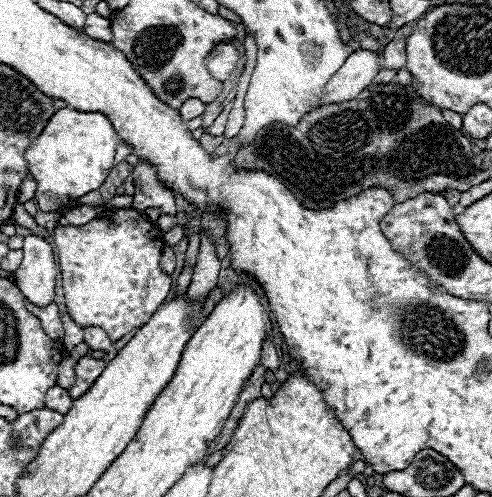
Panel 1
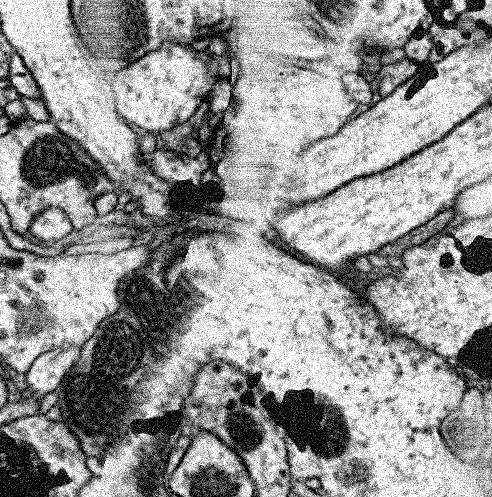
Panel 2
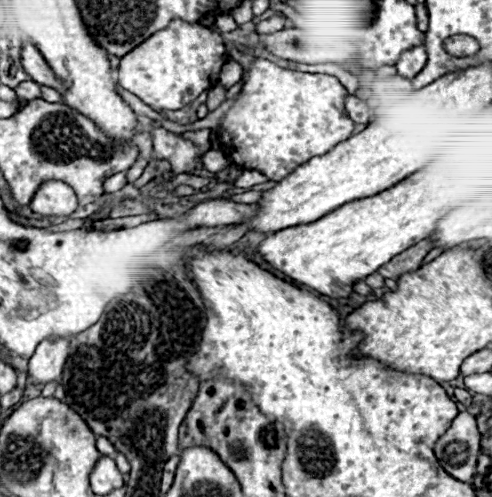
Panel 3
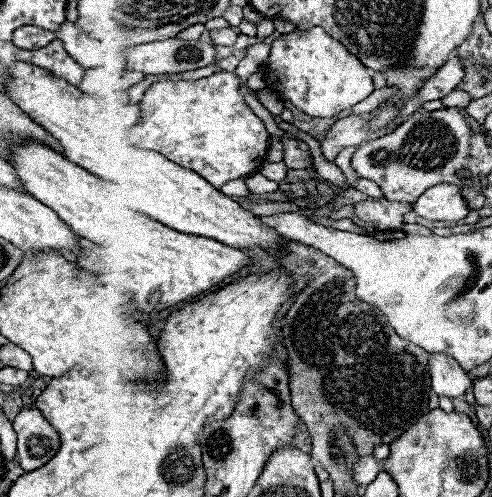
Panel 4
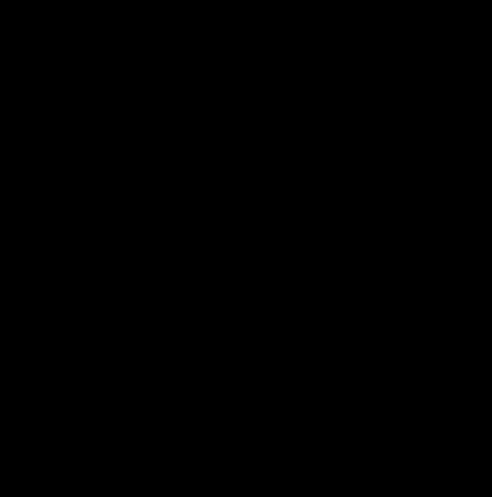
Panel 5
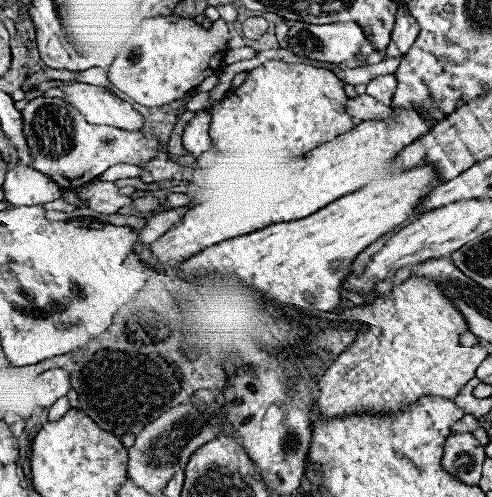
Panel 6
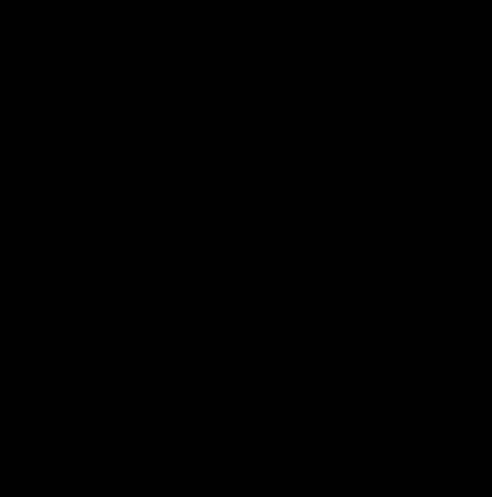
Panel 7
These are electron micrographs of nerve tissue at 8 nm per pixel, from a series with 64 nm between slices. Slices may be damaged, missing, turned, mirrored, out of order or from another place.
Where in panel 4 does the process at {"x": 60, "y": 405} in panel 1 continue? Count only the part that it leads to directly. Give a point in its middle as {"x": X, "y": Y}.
{"x": 84, "y": 50}

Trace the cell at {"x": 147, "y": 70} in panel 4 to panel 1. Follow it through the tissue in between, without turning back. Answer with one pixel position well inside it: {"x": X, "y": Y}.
{"x": 38, "y": 276}

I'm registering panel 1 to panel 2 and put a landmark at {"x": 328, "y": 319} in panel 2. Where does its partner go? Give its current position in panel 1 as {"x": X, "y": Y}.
{"x": 329, "y": 331}

